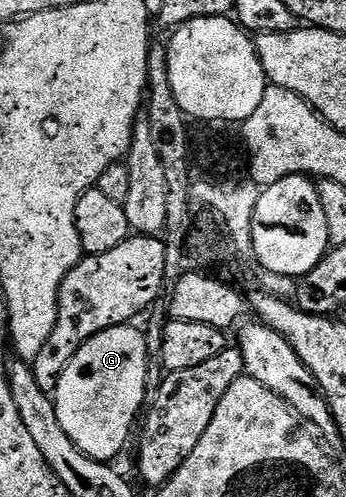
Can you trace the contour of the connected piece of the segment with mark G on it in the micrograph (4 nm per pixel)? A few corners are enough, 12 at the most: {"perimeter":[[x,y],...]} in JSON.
{"perimeter":[[143,333],[88,339],[52,394],[84,455],[110,463],[147,404]]}

